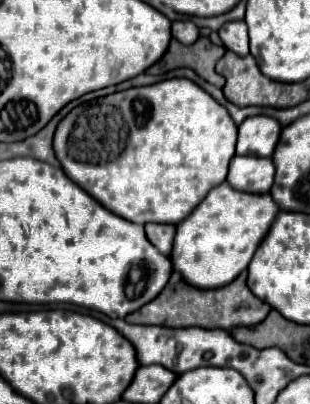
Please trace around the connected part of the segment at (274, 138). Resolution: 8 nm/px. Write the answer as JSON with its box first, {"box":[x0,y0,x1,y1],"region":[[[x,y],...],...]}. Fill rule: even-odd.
{"box":[237,115,281,157],"region":[[[257,115],[249,117],[239,127],[237,155],[257,155],[271,157],[279,141],[281,125],[273,117]]]}

